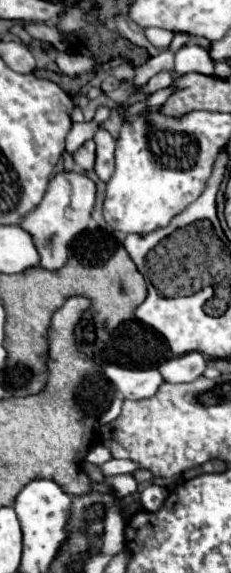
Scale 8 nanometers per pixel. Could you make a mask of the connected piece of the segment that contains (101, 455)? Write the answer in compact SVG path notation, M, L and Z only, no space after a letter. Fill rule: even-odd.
M95 445L95 447L91 447L89 453L85 455L85 461L93 463L93 465L103 465L103 463L109 461L109 459L111 459L111 453L109 453L107 447L103 447L103 445Z

